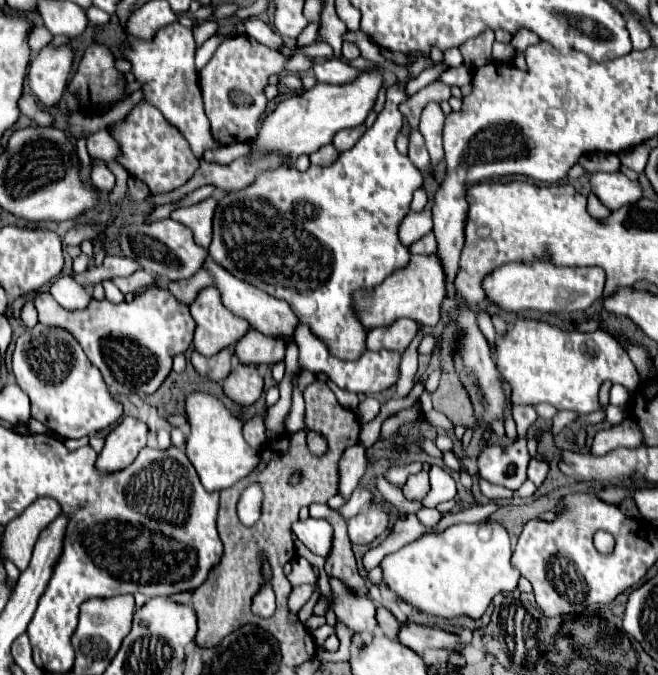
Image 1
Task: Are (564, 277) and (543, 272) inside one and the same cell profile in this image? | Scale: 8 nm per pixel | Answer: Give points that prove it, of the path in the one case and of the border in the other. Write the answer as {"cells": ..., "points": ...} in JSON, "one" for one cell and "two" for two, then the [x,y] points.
{"cells":"one","points":[[553,277]]}

